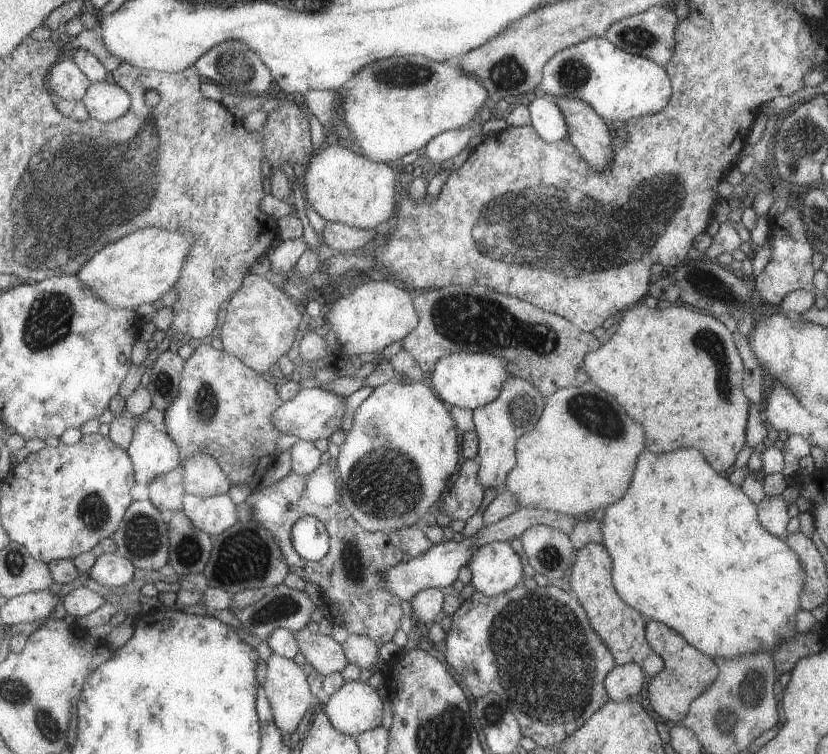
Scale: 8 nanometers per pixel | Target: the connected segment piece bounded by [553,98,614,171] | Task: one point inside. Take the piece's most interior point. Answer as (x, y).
(587, 132)

